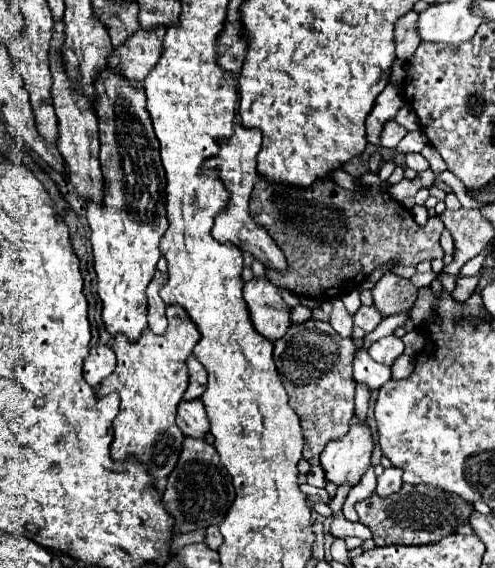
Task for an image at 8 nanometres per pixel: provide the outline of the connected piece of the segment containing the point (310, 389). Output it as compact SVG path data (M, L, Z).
M311 318L303 324L291 324L289 332L275 342L273 358L289 394L289 406L301 418L301 428L307 442L303 448L303 458L309 460L321 454L333 436L345 436L349 430L349 420L355 408L355 380L351 372L353 340L341 338L329 322Z

